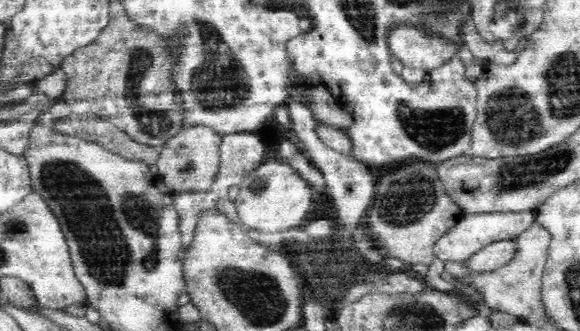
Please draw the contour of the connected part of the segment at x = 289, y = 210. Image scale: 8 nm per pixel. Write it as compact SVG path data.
M270 157L241 183L235 206L244 228L250 227L260 233L278 233L306 223L304 219L312 205L311 197L310 186L292 169L288 160Z

